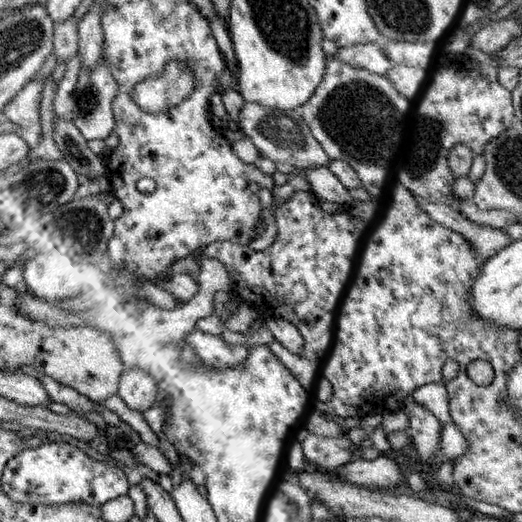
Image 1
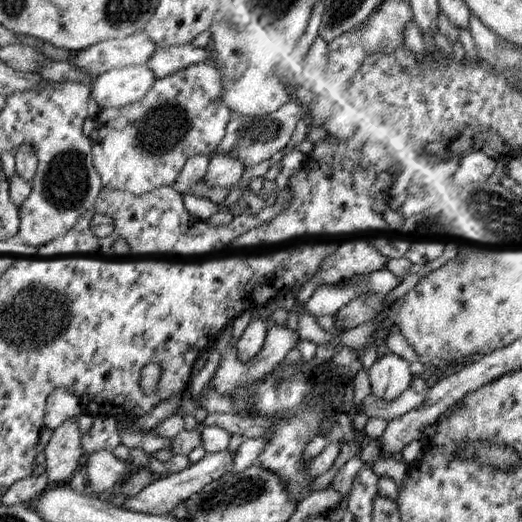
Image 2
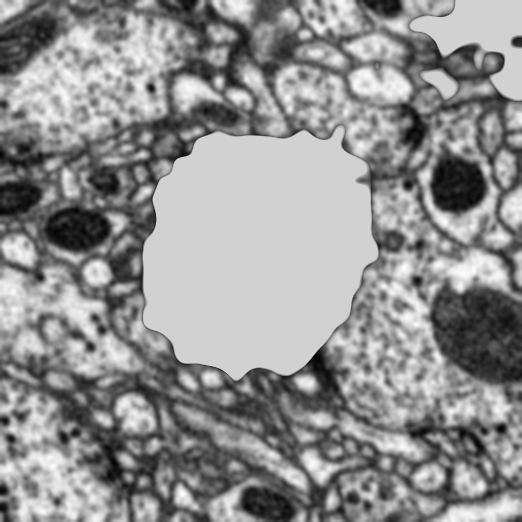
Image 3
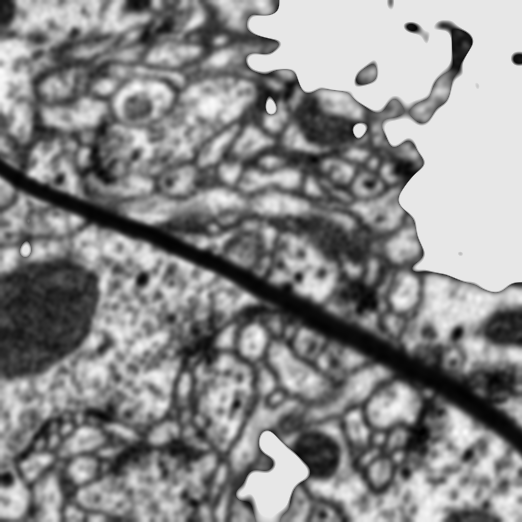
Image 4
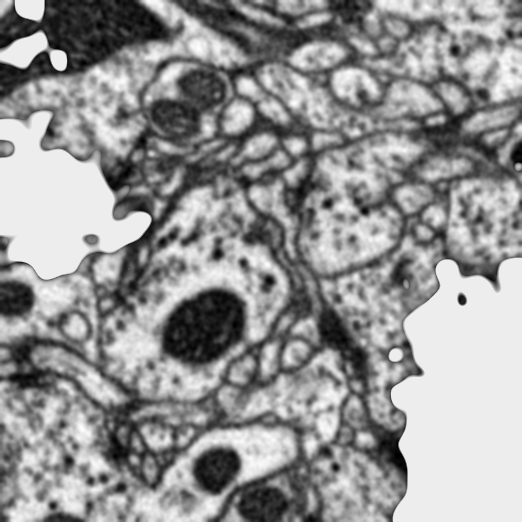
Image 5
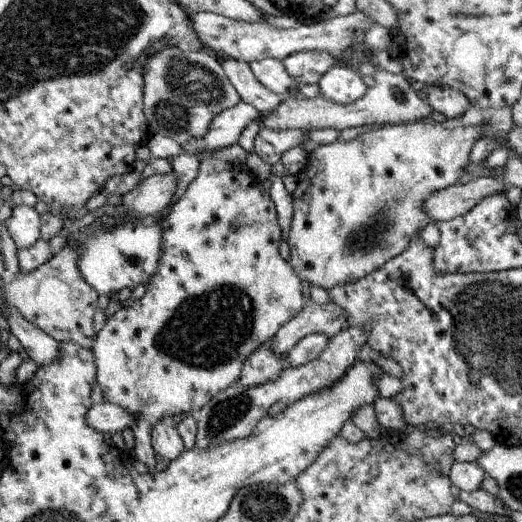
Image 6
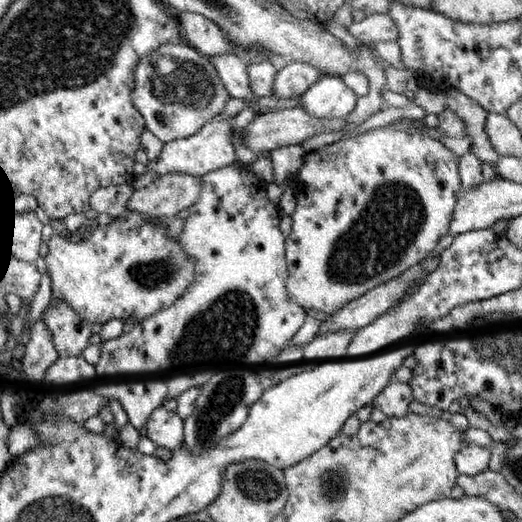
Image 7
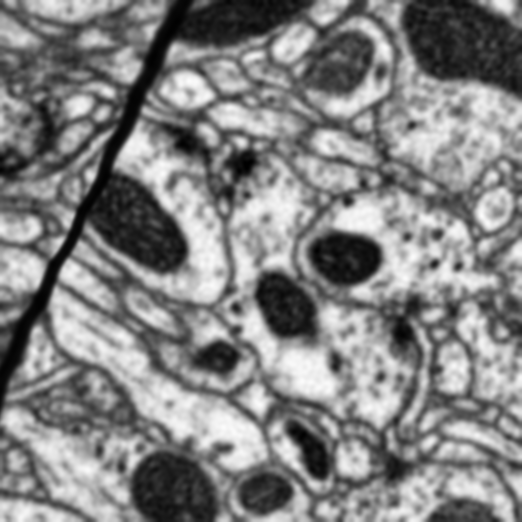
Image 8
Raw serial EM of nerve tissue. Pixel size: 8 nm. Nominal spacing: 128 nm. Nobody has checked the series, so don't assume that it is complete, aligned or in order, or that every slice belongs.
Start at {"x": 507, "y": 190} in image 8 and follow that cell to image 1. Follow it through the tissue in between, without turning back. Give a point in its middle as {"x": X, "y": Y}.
{"x": 47, "y": 279}

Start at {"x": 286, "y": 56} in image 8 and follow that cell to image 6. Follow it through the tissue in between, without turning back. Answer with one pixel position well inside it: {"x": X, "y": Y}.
{"x": 248, "y": 90}

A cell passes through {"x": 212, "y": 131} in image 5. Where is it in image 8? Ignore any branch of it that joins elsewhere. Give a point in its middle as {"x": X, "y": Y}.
{"x": 352, "y": 70}

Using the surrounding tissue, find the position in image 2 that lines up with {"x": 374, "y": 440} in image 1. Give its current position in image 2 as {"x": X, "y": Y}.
{"x": 121, "y": 438}

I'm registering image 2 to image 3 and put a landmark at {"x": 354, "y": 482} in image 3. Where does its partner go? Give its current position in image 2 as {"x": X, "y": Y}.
{"x": 162, "y": 469}

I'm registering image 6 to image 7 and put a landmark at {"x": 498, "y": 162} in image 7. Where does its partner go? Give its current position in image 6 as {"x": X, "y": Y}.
{"x": 497, "y": 151}

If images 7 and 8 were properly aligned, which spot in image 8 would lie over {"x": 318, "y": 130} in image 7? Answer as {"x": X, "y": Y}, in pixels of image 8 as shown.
{"x": 185, "y": 115}

